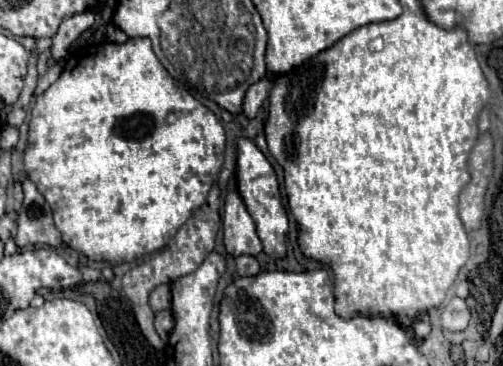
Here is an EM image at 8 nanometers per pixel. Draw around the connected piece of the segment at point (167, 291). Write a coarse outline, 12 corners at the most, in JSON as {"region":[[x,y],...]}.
{"region":[[161,284],[151,292],[155,312],[171,308],[171,288]]}

